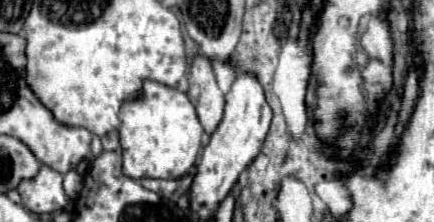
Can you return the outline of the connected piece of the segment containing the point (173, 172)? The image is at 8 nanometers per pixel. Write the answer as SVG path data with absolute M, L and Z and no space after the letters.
M153 80L143 82L143 94L137 100L121 104L121 148L123 174L129 178L181 178L195 166L203 126L195 114L195 106L185 92L163 86Z

